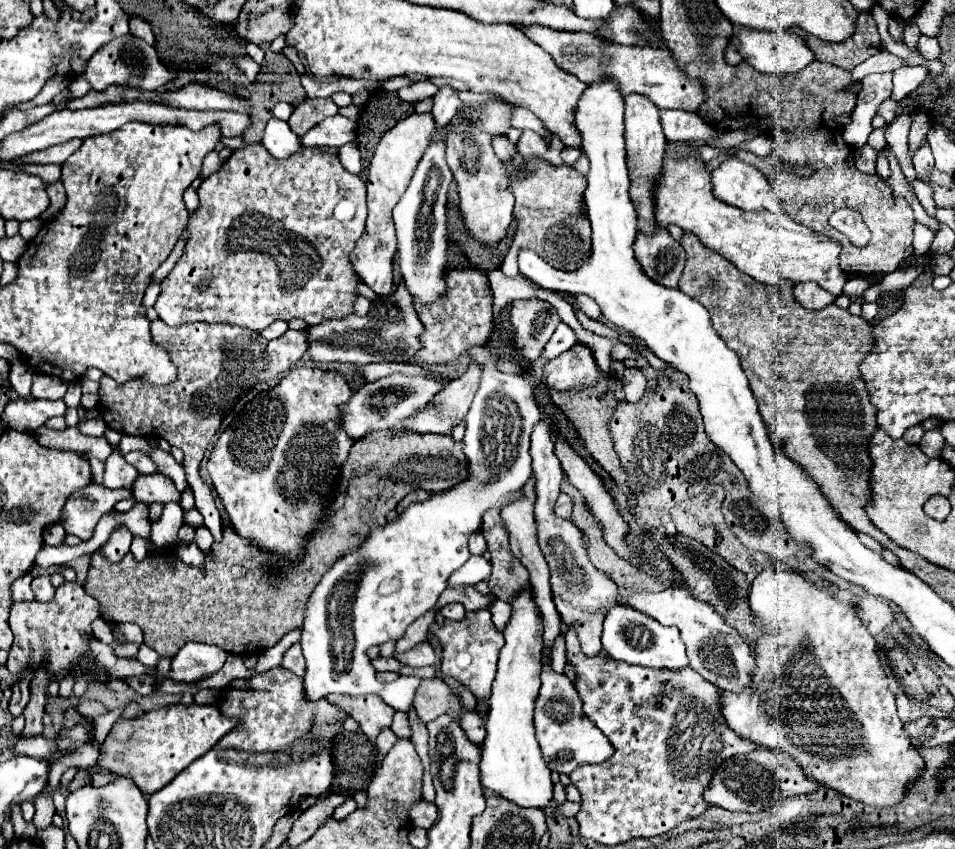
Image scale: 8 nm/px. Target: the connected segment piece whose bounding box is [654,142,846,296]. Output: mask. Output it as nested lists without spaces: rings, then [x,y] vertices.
[[[666,144],[666,172],[662,174],[662,188],[654,196],[654,218],[658,226],[676,224],[696,234],[704,246],[762,284],[778,284],[778,280],[788,278],[794,284],[816,282],[834,296],[842,294],[846,276],[838,266],[840,244],[836,240],[796,224],[786,212],[746,212],[718,200],[712,192],[708,164],[696,156],[696,150],[698,146],[692,144]]]

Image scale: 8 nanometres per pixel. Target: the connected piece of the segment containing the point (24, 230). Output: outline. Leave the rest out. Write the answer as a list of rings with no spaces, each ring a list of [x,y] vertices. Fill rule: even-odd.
[[[36,218],[36,220],[28,220],[28,222],[22,222],[22,224],[20,224],[20,236],[22,236],[24,240],[32,240],[32,238],[38,234],[40,226],[42,226],[42,222],[40,222],[38,218]]]

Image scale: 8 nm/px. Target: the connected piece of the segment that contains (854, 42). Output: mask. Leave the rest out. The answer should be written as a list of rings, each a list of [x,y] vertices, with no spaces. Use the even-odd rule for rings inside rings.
[[[858,12],[856,30],[848,40],[826,42],[810,34],[802,34],[806,46],[814,52],[816,60],[836,64],[838,68],[852,70],[856,64],[864,62],[878,52],[880,36],[876,32],[876,22],[868,12]]]

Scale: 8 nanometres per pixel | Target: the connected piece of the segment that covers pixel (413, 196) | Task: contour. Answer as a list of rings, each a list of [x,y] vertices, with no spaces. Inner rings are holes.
[[[444,84],[438,88],[436,96],[434,96],[434,120],[438,124],[436,136],[430,144],[430,148],[426,150],[424,158],[420,160],[414,178],[408,186],[408,190],[404,192],[402,200],[396,204],[394,208],[394,224],[396,224],[396,236],[398,236],[398,260],[400,260],[400,272],[402,278],[410,290],[412,296],[420,298],[420,302],[434,302],[446,288],[444,282],[444,274],[446,274],[446,254],[448,254],[448,230],[446,230],[446,192],[448,192],[448,184],[452,182],[452,172],[444,160],[444,140],[442,140],[442,132],[446,128],[446,124],[450,122],[450,118],[456,114],[458,106],[462,104],[462,100],[458,98],[458,90],[452,88],[450,84]],[[432,170],[438,170],[438,178],[440,178],[440,186],[436,188],[436,192],[426,198],[426,184],[430,180]]]

